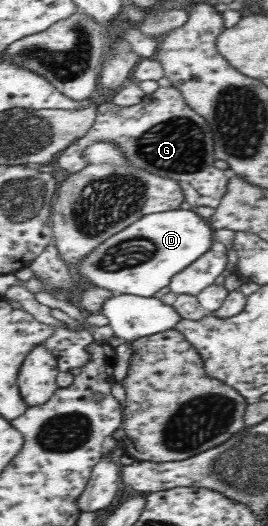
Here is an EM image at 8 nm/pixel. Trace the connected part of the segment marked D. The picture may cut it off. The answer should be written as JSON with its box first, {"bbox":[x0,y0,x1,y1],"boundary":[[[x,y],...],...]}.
{"bbox":[76,208,214,297],"boundary":[[[180,208],[149,213],[82,256],[76,271],[92,285],[114,294],[152,297],[164,289],[174,275],[208,251],[214,238],[214,229],[202,211]]]}

